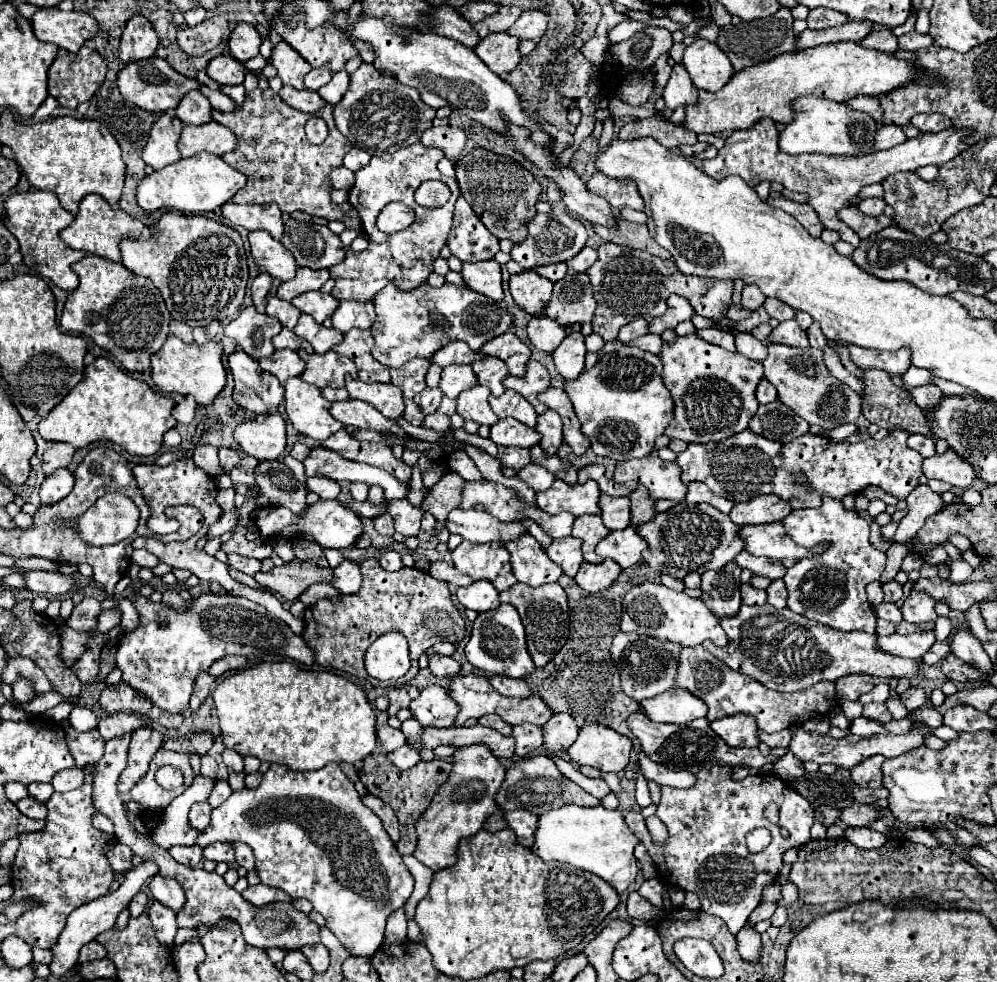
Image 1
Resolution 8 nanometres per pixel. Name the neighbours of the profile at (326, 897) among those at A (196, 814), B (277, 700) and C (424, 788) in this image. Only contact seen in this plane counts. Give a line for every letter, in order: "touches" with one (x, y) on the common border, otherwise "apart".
A: touches (209, 821)
B: touches (303, 770)
C: touches (397, 850)

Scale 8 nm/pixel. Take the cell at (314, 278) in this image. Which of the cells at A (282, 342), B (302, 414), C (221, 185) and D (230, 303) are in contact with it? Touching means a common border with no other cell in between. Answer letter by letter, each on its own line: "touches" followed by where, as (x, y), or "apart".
A: apart
B: apart
C: apart
D: apart

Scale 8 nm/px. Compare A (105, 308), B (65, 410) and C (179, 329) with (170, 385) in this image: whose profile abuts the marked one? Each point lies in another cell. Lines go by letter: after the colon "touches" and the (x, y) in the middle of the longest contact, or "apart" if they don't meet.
A: touches (157, 350)
B: touches (163, 393)
C: touches (181, 338)

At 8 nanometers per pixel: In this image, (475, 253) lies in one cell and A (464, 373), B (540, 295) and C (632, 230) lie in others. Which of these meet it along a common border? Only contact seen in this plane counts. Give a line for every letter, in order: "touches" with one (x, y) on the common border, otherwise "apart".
A: apart
B: apart
C: apart

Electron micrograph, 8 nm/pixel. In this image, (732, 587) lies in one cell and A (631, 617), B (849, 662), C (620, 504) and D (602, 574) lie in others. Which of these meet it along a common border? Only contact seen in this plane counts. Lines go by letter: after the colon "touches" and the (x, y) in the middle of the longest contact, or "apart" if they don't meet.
A: touches (708, 608)
B: touches (732, 614)
C: apart
D: apart

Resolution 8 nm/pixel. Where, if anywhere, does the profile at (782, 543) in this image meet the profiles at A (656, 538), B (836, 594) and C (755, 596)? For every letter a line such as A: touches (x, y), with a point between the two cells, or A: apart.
A: touches (740, 538)
B: touches (801, 545)
C: apart

